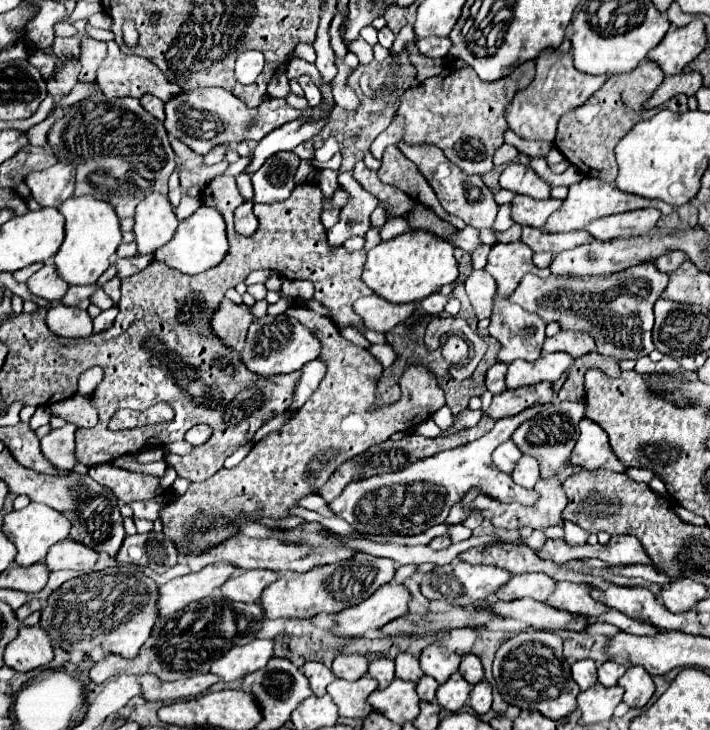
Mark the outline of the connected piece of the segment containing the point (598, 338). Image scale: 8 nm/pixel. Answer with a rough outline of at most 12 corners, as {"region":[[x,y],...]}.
{"region":[[645,262],[611,276],[527,274],[511,302],[595,350],[655,348],[653,304],[669,276]]}

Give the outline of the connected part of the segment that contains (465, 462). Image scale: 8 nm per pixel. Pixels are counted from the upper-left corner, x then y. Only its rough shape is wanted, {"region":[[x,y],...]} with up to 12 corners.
{"region":[[541,406],[327,506],[361,534],[421,534],[471,488],[531,506],[491,454]]}

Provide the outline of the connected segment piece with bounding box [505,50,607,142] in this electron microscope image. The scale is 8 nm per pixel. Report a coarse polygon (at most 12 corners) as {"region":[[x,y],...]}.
{"region":[[543,52],[535,80],[507,106],[509,128],[553,142],[559,118],[585,104],[607,76]]}

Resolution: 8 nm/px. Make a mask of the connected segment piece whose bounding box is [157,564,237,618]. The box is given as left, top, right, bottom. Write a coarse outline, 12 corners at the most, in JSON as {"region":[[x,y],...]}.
{"region":[[205,566],[159,588],[159,616],[215,594],[237,568]]}

